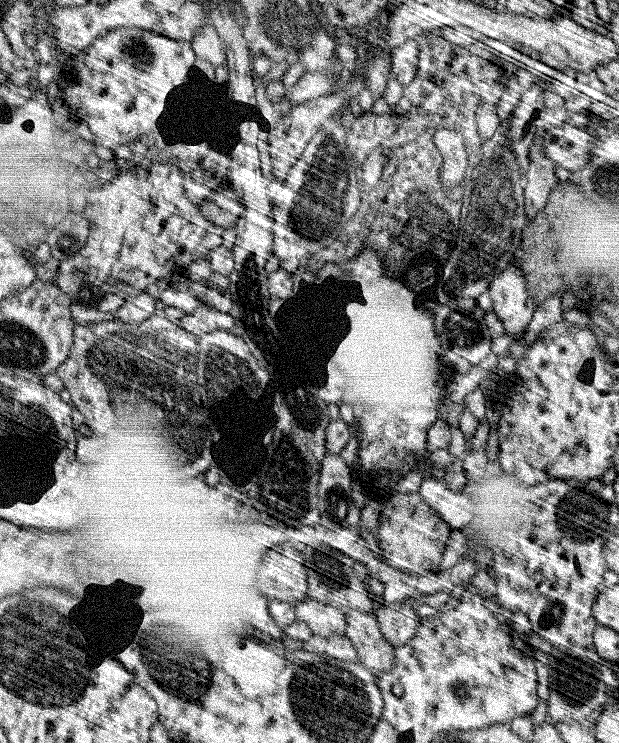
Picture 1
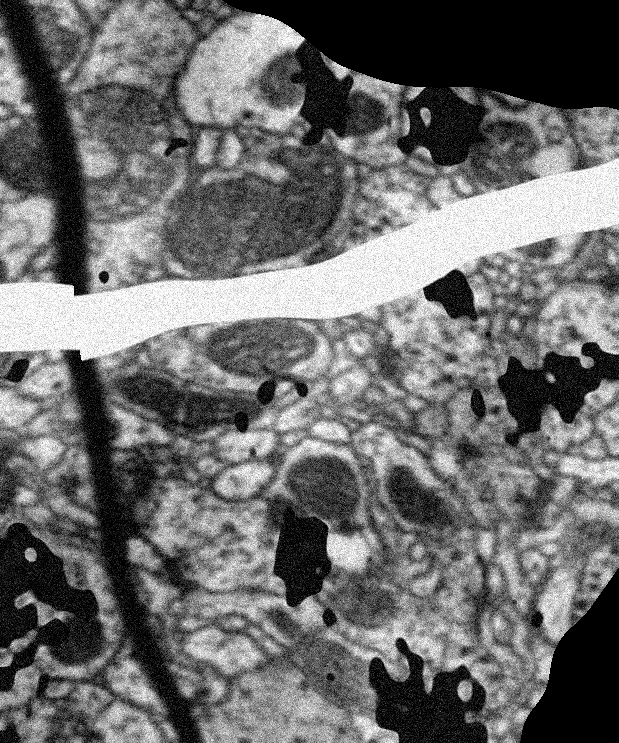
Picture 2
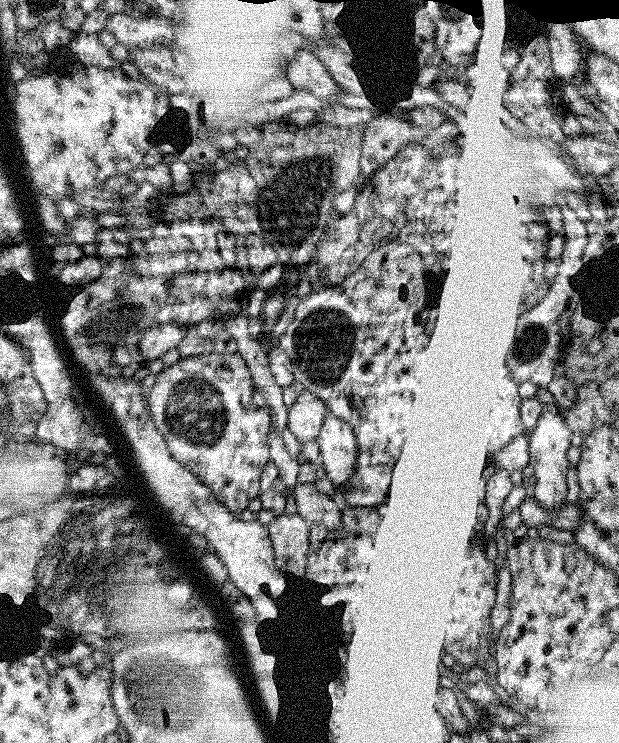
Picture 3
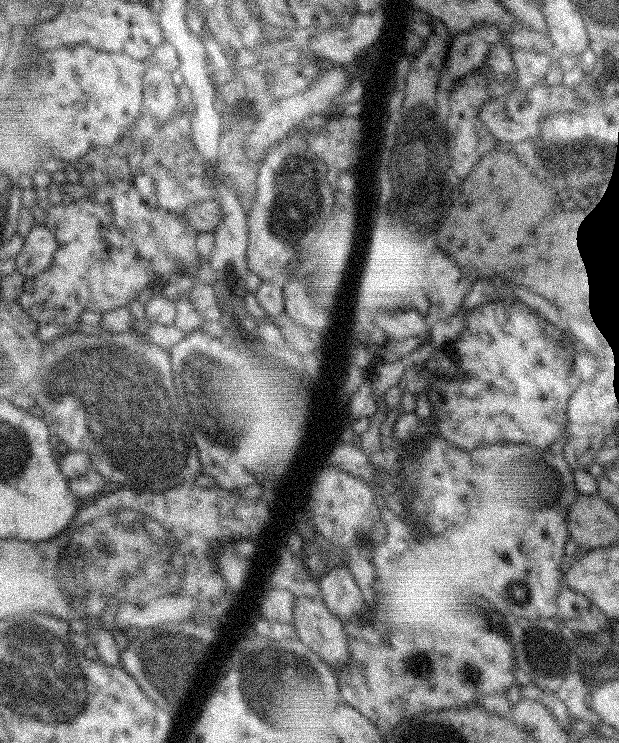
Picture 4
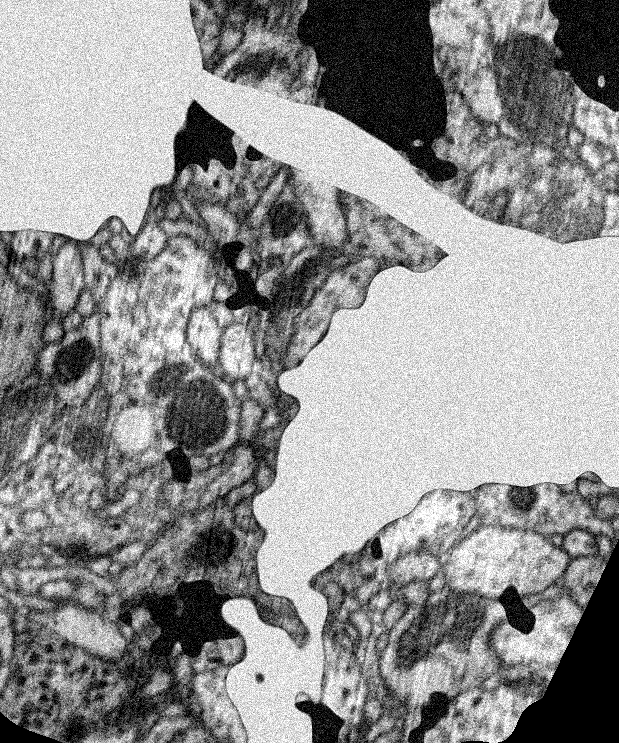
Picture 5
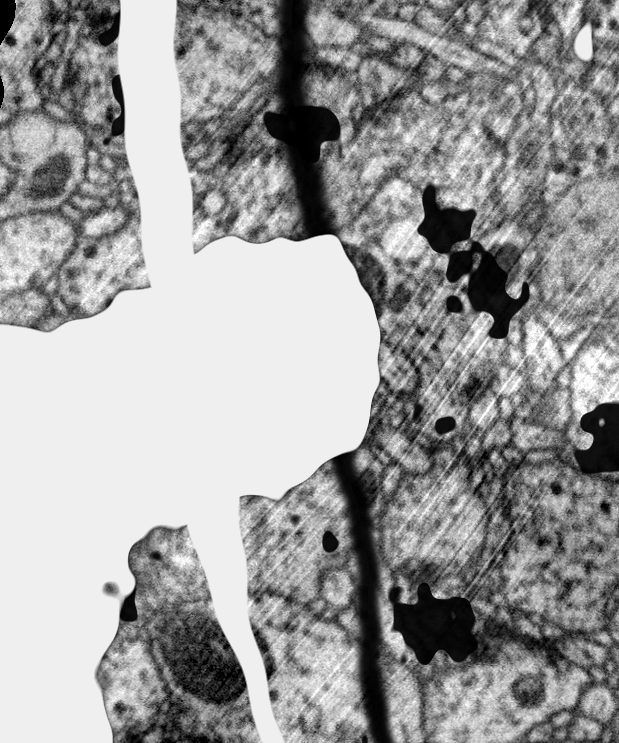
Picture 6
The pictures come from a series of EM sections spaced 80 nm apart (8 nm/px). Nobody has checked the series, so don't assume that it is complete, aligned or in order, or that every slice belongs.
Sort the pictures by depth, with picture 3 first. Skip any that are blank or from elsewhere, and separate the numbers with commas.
3, 6, 5, 2, 4, 1

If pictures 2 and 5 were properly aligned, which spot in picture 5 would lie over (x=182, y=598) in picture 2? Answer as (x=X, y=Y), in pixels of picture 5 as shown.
(x=112, y=264)

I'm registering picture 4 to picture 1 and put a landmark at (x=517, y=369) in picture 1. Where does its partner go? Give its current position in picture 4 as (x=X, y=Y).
(x=448, y=341)

